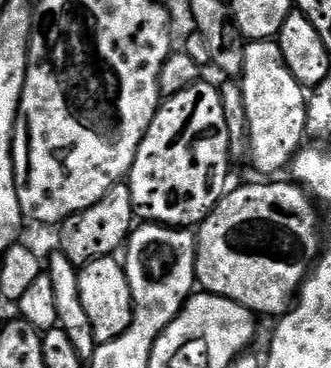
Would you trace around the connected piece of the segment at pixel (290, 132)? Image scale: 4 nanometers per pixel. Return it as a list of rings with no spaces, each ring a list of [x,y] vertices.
[[[277,40],[249,42],[244,51],[244,63],[240,74],[247,112],[248,160],[266,175],[278,175],[282,168],[293,162],[294,154],[303,148],[307,140],[306,102],[307,90],[288,71],[284,55]]]

